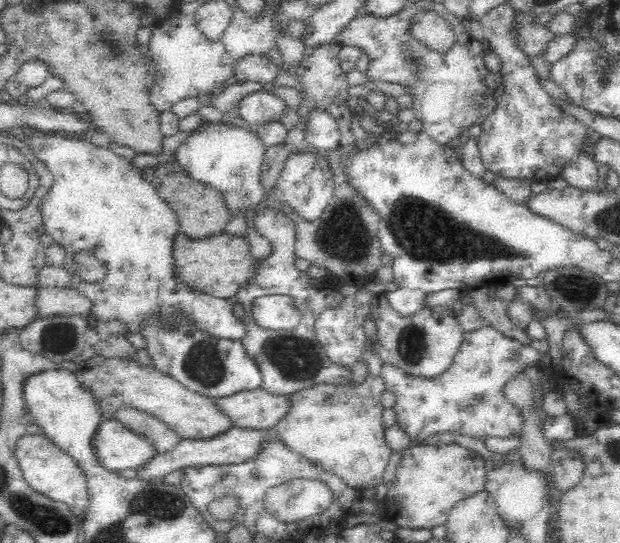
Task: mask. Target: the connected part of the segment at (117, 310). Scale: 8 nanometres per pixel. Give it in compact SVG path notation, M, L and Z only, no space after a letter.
M35 130L30 136L32 151L46 164L54 177L53 185L40 204L43 226L57 244L66 251L63 267L74 277L74 254L86 251L96 256L105 265L107 275L98 282L84 282L72 279L71 284L80 293L92 299L95 308L92 312L97 320L118 319L128 325L128 331L141 334L146 320L153 320L155 326L176 330L182 324L189 324L221 341L234 339L240 341L245 333L245 324L234 315L226 299L218 299L202 292L176 275L174 248L176 236L180 233L180 221L176 211L157 193L157 188L146 182L142 172L126 158L101 148L89 141L89 138L68 138Z

